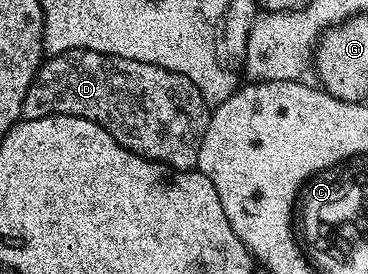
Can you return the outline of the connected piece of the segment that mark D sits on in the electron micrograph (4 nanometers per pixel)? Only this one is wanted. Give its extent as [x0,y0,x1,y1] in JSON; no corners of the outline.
[21,47,210,171]

